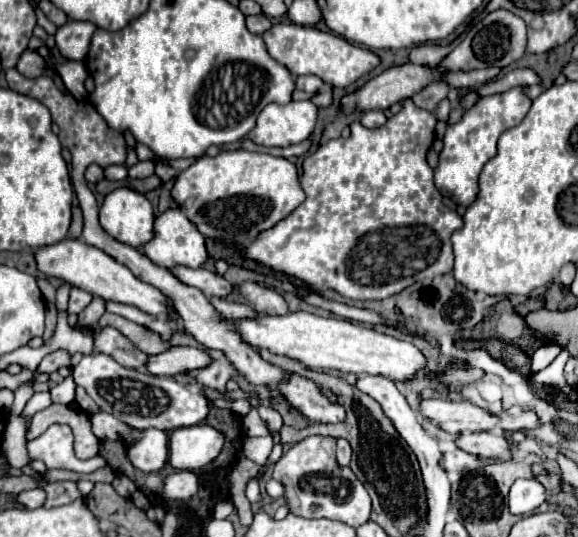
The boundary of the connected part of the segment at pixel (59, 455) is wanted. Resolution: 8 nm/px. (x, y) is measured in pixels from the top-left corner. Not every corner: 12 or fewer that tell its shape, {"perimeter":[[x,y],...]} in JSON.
{"perimeter":[[52,425],[28,441],[32,459],[48,469],[82,473],[72,431]]}

